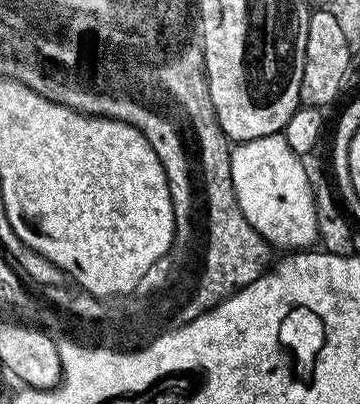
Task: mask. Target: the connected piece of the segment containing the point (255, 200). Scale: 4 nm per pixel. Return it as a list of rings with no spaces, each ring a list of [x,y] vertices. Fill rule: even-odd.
[[[282,134],[264,136],[256,140],[239,142],[231,149],[232,156],[232,184],[236,188],[236,200],[240,204],[240,212],[264,236],[264,240],[271,247],[283,246],[286,252],[302,252],[313,247],[318,242],[316,228],[316,208],[314,207],[314,190],[310,187],[307,163],[286,143]]]

